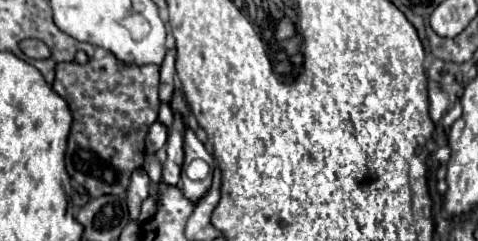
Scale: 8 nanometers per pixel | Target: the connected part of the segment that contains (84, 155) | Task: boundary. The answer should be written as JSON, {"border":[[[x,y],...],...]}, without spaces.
{"border":[[[107,53],[99,61],[89,59],[85,65],[77,61],[57,63],[53,91],[67,101],[73,113],[69,147],[65,153],[67,173],[79,185],[83,185],[93,199],[125,193],[129,187],[131,173],[145,165],[145,137],[159,115],[159,65],[127,65],[119,61],[113,53]]]}

